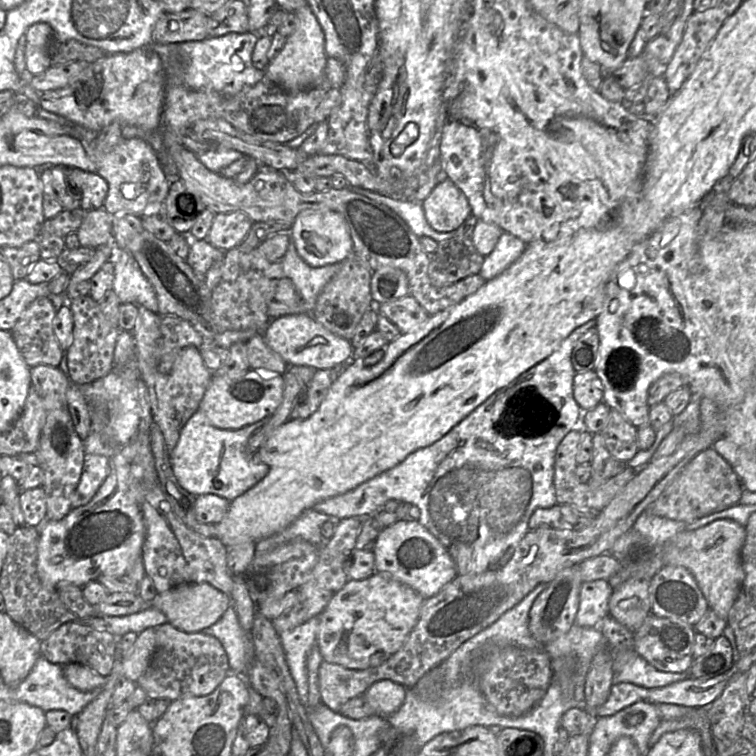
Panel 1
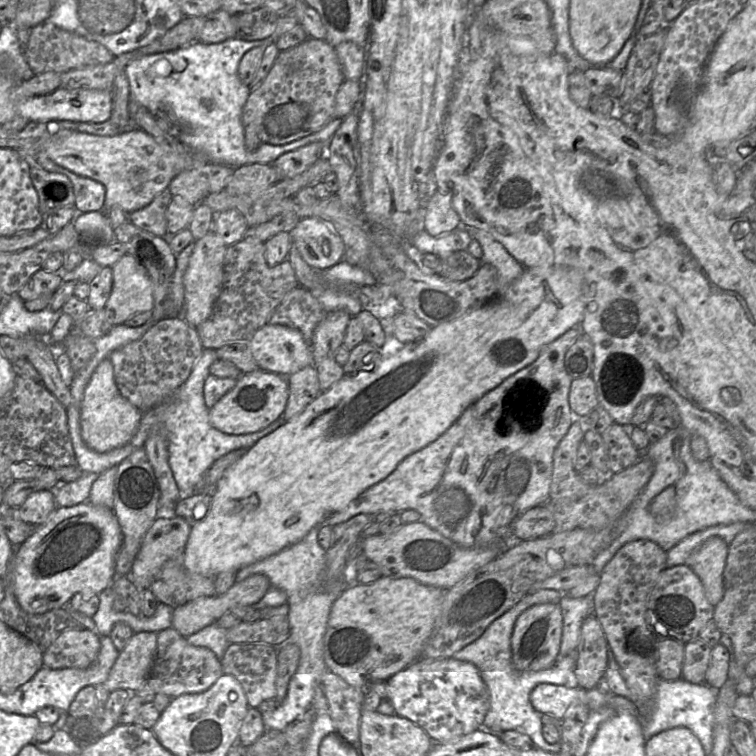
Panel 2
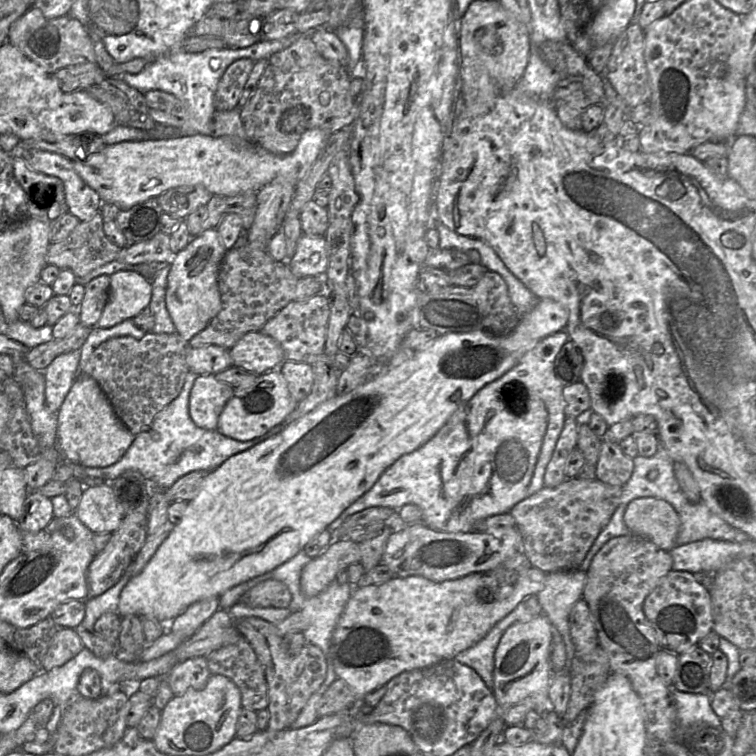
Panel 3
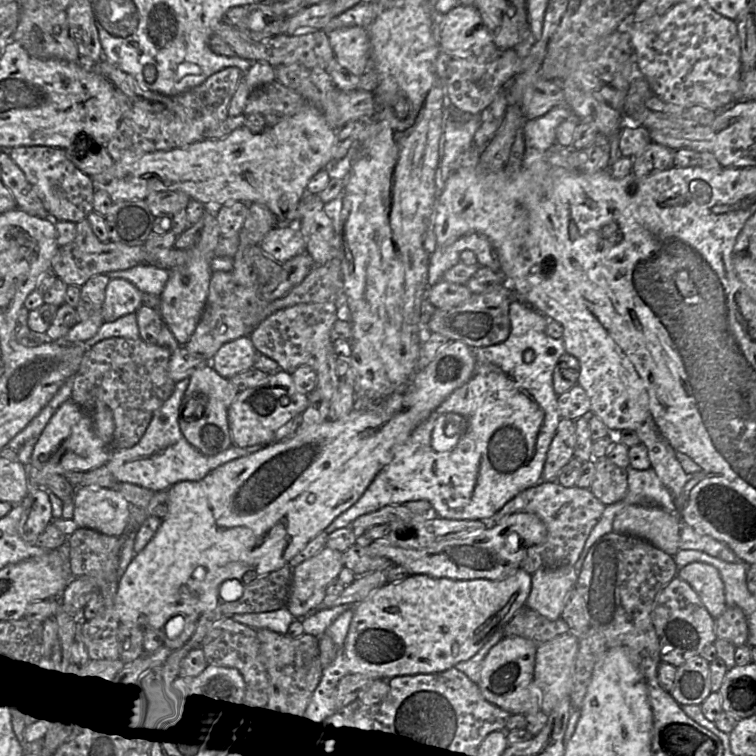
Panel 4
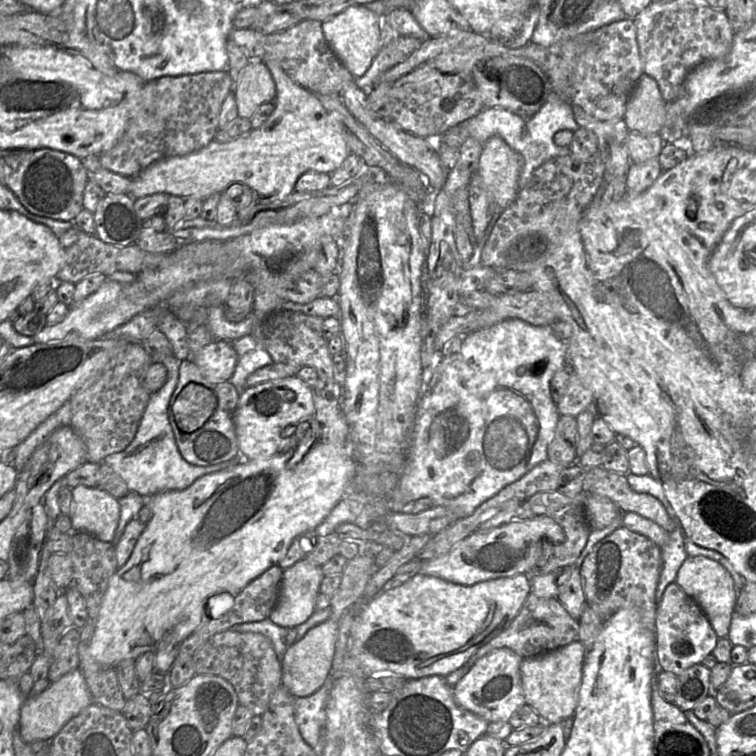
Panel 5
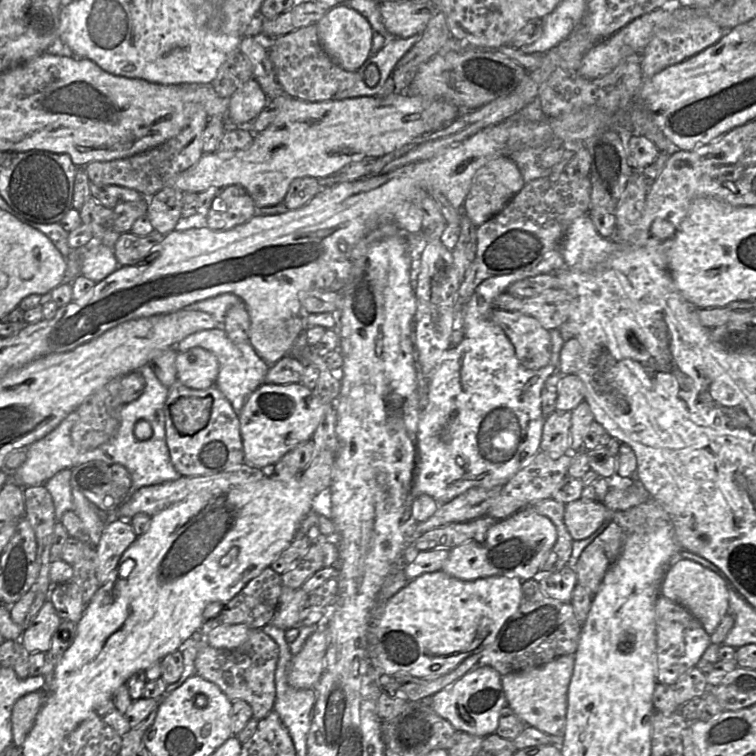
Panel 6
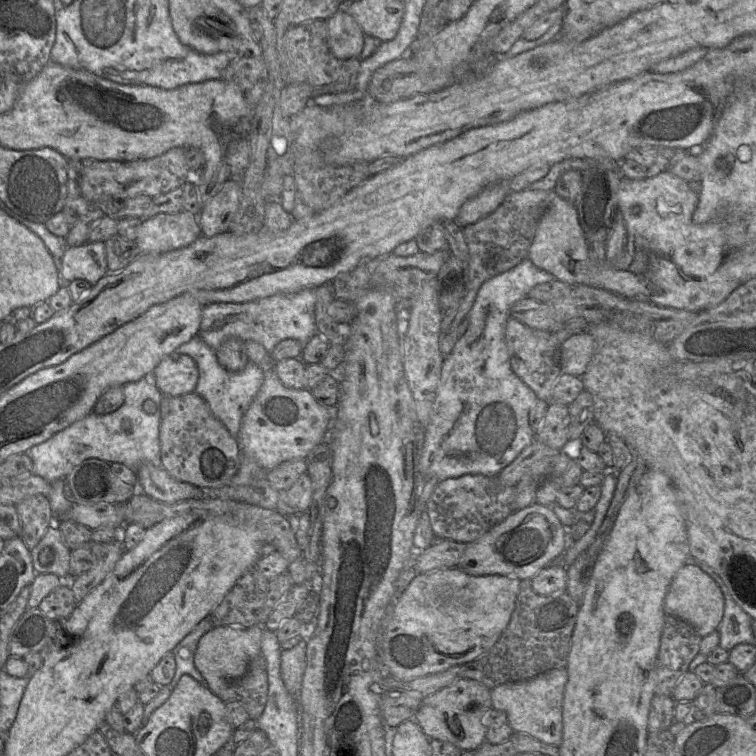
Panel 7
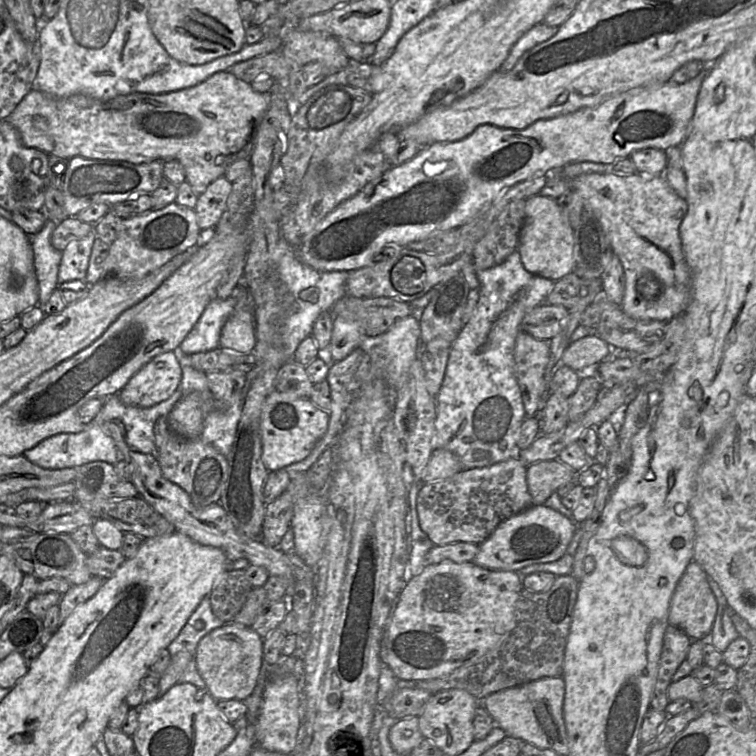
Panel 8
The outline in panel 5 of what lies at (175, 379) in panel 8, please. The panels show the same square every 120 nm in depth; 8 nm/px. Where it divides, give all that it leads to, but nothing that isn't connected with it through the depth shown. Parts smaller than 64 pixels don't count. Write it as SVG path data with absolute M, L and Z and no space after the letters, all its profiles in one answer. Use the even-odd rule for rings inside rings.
M215 340L190 359L207 379L221 382L229 380L233 375L238 356L231 341Z

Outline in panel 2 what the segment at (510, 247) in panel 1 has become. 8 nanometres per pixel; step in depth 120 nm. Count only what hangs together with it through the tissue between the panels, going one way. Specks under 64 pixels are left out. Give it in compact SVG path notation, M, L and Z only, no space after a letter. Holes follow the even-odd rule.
M467 228L472 239L482 247L481 263L493 265L498 272L499 294L520 277L524 267L492 235L476 228Z

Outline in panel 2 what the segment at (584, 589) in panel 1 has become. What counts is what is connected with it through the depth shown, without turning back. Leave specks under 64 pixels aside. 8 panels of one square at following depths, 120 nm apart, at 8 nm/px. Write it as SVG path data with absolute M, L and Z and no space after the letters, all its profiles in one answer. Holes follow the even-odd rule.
M563 595L559 604L563 615L563 632L558 658L562 658L576 653L583 622L589 615L594 614L593 595L581 598Z

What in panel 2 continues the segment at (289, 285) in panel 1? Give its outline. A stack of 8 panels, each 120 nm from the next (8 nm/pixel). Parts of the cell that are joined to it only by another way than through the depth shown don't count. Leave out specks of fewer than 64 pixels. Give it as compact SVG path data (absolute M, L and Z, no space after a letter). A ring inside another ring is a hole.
M299 286L282 300L269 323L296 329L311 343L317 326L326 315L327 312L317 298L309 290Z

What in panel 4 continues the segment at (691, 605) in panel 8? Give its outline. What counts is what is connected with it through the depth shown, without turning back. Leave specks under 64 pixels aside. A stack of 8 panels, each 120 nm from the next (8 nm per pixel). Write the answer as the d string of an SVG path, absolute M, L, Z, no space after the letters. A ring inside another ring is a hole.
M693 562L678 570L677 576L695 590L714 619L727 609L725 585L714 566L704 562Z

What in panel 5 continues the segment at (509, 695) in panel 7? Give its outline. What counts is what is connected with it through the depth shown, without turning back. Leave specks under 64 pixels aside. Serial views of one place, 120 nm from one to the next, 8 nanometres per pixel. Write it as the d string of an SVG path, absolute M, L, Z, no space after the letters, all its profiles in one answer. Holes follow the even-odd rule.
M579 640L540 656L522 660L520 677L525 703L538 713L542 721L554 724L574 716L584 661L585 648Z

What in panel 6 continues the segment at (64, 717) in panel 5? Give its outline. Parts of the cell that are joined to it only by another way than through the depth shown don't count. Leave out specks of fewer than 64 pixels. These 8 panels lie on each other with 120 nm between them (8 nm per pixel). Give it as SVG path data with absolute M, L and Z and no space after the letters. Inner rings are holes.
M35 691L22 696L14 704L11 722L15 746L20 747L25 741L45 700L46 692Z

